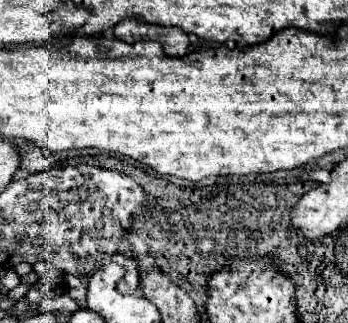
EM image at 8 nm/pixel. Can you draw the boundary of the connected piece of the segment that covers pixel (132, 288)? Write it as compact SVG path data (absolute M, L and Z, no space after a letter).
M119 253L115 255L119 259L119 263L127 269L127 275L123 277L123 281L119 281L119 293L137 293L139 289L139 271L137 271L137 265L125 257L121 257Z

